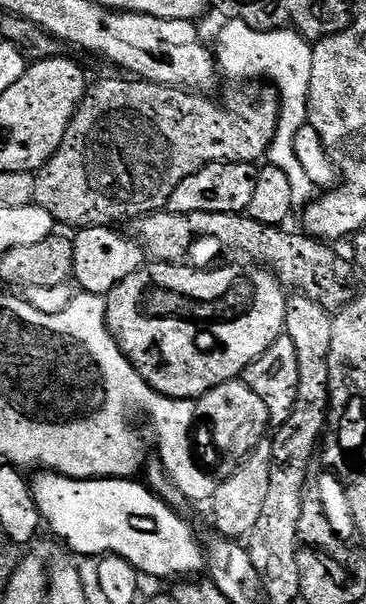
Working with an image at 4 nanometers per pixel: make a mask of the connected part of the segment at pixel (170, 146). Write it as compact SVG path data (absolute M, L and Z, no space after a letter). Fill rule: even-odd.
M141 79L126 80L130 81L98 81L95 85L93 82L87 88L86 98L82 100L77 111L74 112L74 117L70 121L70 126L60 143L60 147L52 155L52 159L48 159L48 163L37 170L34 178L36 183L34 204L44 207L48 211L48 215L52 215L59 226L89 227L104 225L110 227L118 223L114 221L126 221L129 217L131 219L145 217L148 213L165 210L170 204L172 191L176 191L176 187L180 187L180 183L184 179L188 179L188 175L196 175L196 171L200 171L209 165L219 165L222 161L258 163L269 154L270 144L274 142L276 127L278 126L278 94L273 88L265 87L266 89L260 90L259 93L250 93L247 97L240 98L235 103L234 109L229 109L226 105L217 105L210 98L210 95L203 95L198 91L187 91L172 85L157 85Z

